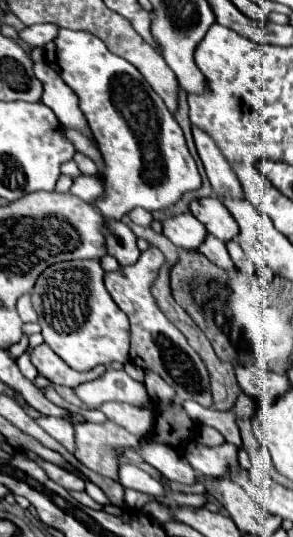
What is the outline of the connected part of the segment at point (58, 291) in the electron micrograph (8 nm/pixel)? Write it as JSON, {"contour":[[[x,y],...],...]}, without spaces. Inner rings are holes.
{"contour":[[[75,259],[75,261],[61,261],[49,265],[35,281],[31,291],[31,305],[39,313],[41,335],[45,343],[75,371],[89,371],[95,365],[113,363],[113,361],[129,361],[129,319],[127,315],[115,305],[111,295],[103,285],[103,269],[97,259]]]}

